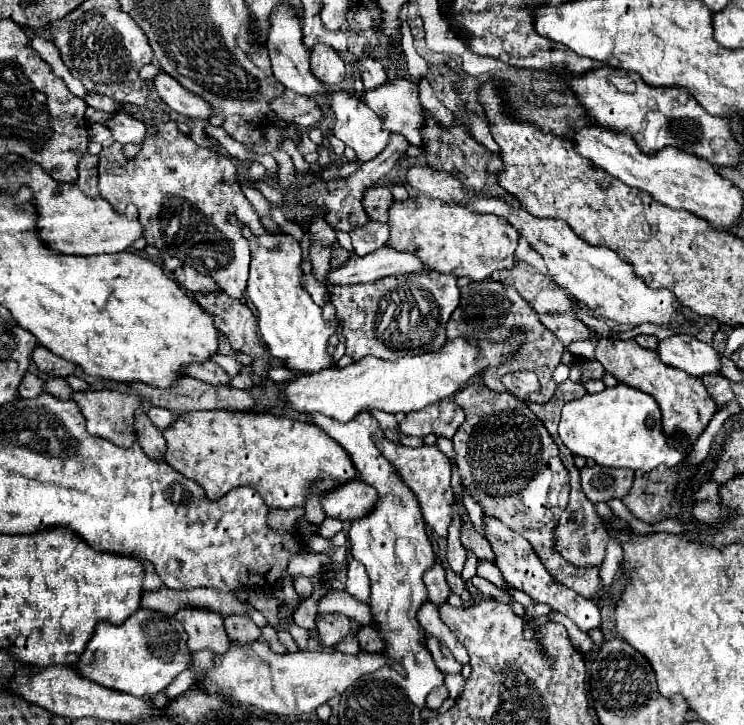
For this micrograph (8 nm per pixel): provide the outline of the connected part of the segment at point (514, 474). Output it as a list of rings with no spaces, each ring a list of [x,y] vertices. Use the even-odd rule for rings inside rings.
[[[485,384],[461,388],[455,402],[465,412],[465,422],[453,436],[455,462],[471,496],[489,516],[499,518],[529,540],[535,554],[557,582],[585,598],[595,598],[603,588],[599,568],[581,572],[581,568],[565,564],[565,560],[553,552],[553,532],[567,506],[569,474],[559,458],[555,440],[543,428],[541,420],[509,392],[493,392]]]

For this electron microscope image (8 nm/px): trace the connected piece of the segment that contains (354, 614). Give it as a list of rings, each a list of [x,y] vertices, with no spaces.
[[[330,589],[319,603],[317,615],[339,613],[356,620],[362,626],[372,625],[372,612],[369,605],[359,602],[345,591]]]

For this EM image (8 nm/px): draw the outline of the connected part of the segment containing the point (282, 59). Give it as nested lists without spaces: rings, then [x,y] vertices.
[[[281,2],[281,6],[277,8],[275,16],[273,16],[273,24],[269,28],[269,58],[273,64],[273,74],[275,78],[289,90],[297,92],[297,94],[317,94],[317,92],[325,92],[325,88],[321,88],[321,84],[317,84],[317,80],[313,80],[313,74],[309,72],[309,52],[305,52],[305,46],[301,44],[301,22],[295,14],[295,10],[291,10],[287,6],[287,2]]]

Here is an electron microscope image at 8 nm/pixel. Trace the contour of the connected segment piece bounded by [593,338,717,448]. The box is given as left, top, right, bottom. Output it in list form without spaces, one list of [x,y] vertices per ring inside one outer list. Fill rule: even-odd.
[[[601,338],[601,340],[595,340],[593,344],[597,350],[597,360],[603,364],[603,368],[607,372],[617,376],[619,382],[625,382],[633,388],[639,388],[657,400],[661,414],[663,414],[665,436],[673,438],[677,434],[683,434],[689,438],[691,448],[693,448],[695,440],[707,428],[713,414],[717,412],[717,404],[709,396],[705,384],[699,378],[689,376],[687,372],[681,372],[677,368],[667,368],[667,364],[661,364],[655,350],[645,350],[635,340],[613,342],[609,338]]]

